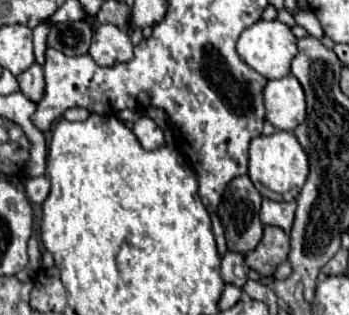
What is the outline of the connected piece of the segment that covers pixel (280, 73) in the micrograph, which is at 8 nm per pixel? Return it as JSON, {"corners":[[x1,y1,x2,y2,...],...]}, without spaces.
{"corners":[[260,19,258,23,254,23,246,31,242,31,236,49,238,49,240,59,246,65,250,65,254,71,258,71,262,77,280,79,280,77,286,77,290,73,290,63,296,55,296,37,292,35,290,27,284,25,282,21,278,21,278,19,274,19,274,21]]}

